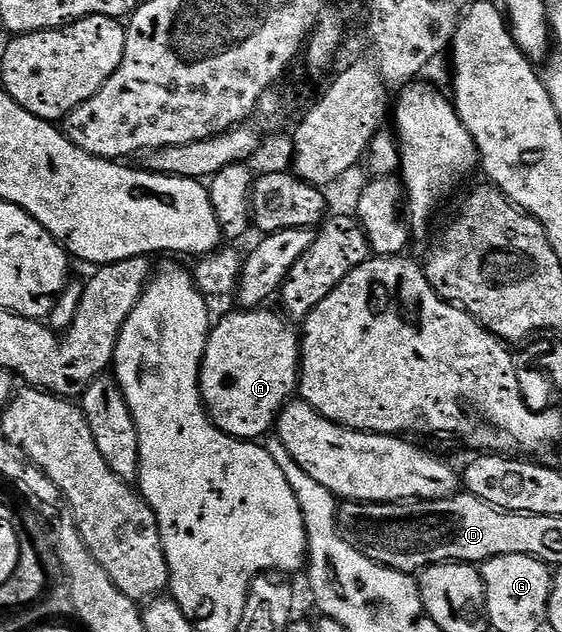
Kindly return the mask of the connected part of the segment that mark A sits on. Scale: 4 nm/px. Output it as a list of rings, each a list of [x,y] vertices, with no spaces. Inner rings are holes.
[[[264,307],[234,311],[220,321],[218,318],[207,337],[203,366],[199,368],[199,394],[203,396],[207,416],[221,432],[229,434],[236,441],[258,442],[266,438],[274,430],[279,412],[296,396],[299,387],[300,334],[291,330],[292,322],[286,316],[278,312],[270,313],[269,310]]]

